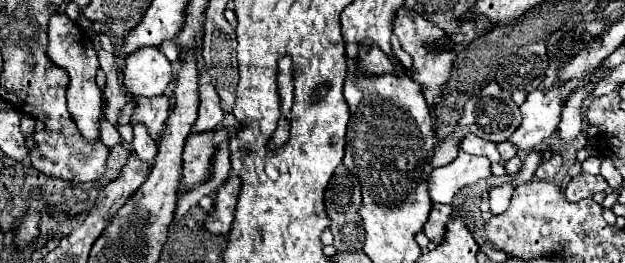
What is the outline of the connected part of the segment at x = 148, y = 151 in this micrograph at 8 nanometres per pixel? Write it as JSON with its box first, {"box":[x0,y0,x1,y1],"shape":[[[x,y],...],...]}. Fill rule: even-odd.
{"box":[132,124,158,164],"shape":[[[138,124],[138,126],[134,128],[134,142],[132,142],[132,146],[134,146],[136,156],[138,156],[140,160],[152,164],[152,160],[154,160],[154,156],[156,156],[156,152],[158,152],[158,146],[156,146],[156,142],[148,136],[148,132],[146,132],[146,128],[144,128],[142,124]]]}

